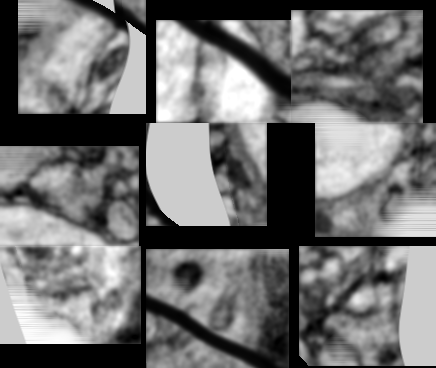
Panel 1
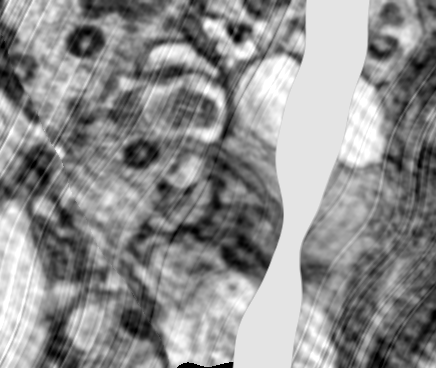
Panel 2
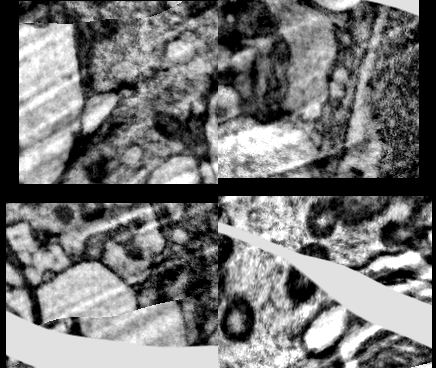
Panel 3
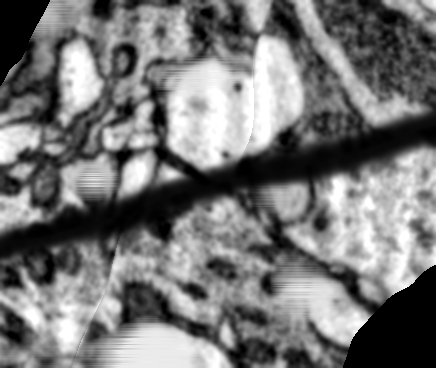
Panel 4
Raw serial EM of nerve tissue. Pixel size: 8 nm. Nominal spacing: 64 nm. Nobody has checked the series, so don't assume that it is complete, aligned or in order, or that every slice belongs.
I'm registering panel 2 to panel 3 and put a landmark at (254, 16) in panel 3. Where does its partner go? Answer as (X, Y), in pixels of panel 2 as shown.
(227, 176)

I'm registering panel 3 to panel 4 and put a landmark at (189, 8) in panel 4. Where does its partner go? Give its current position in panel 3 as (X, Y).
(158, 249)

